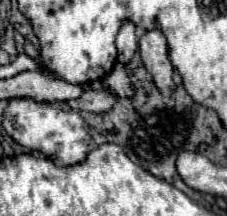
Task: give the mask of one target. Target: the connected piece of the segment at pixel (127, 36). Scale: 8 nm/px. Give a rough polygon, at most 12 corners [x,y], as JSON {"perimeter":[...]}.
{"perimeter":[[134,23],[116,35],[118,61],[128,63],[138,49]]}

